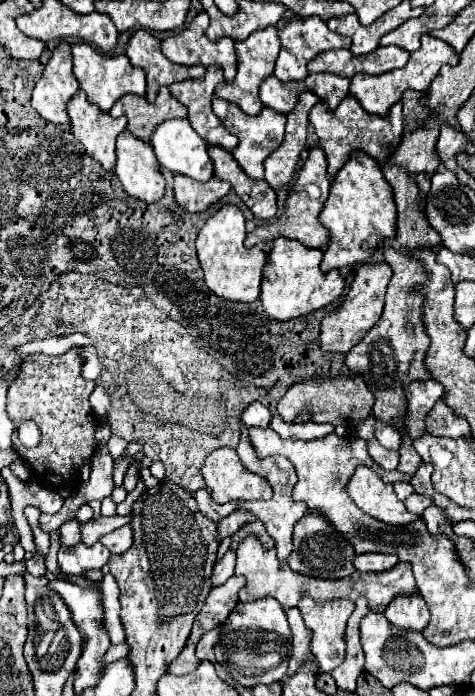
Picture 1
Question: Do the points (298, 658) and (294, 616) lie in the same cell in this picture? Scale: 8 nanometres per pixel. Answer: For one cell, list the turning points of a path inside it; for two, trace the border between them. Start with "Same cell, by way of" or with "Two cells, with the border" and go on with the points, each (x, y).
Same cell, by way of (299, 637)

